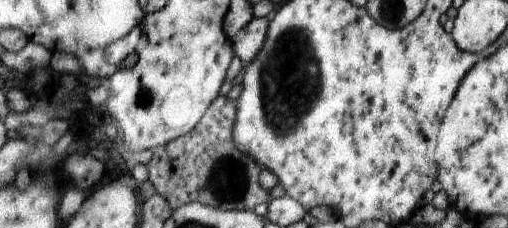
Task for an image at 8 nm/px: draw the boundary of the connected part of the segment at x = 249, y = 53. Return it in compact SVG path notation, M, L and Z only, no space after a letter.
M254 17L234 35L235 52L244 64L252 63L260 54L268 36L268 19Z

